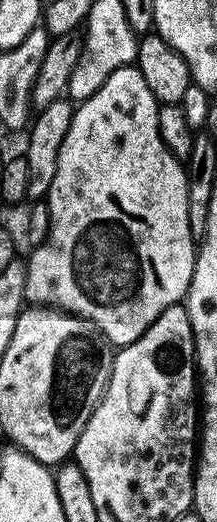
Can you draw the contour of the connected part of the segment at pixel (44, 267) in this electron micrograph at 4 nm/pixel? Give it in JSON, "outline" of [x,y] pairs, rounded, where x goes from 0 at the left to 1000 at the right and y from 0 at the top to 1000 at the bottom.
{"outline":[[[618,125],[585,128],[548,128],[525,132],[525,140],[507,140],[507,148],[488,148],[488,163],[470,163],[470,170],[452,170],[452,178],[433,178],[406,190],[382,192],[350,205],[341,224],[323,232],[323,247],[304,253],[304,264],[286,268],[286,285],[267,285],[267,331],[249,331],[249,347],[230,354],[212,375],[226,404],[226,439],[217,460],[184,471],[143,475],[147,490],[124,490],[120,496],[120,561],[115,575],[147,584],[235,584],[281,596],[304,596],[323,603],[364,603],[378,611],[401,611],[424,621],[447,636],[465,634],[479,640],[475,648],[512,657],[521,667],[548,669],[599,661],[618,653],[636,653],[636,646],[654,646],[654,638],[673,638],[673,630],[719,609],[765,592],[783,592],[783,584],[834,579],[862,567],[885,533],[894,531],[894,515],[903,513],[903,492],[912,487],[908,467],[894,464],[894,452],[876,439],[876,408],[866,406],[866,331],[853,314],[793,299],[783,285],[747,270],[747,262],[728,255],[728,199],[710,178],[691,178],[691,169],[673,165],[673,153],[654,149],[654,140]]]}

